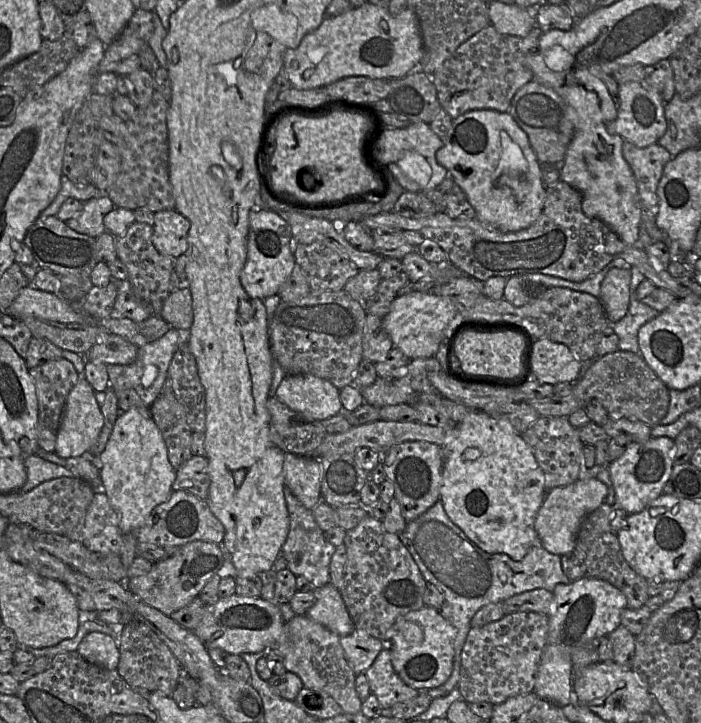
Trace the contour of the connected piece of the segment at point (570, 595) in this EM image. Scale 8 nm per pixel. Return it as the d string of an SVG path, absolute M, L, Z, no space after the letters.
M584 576L568 584L557 584L553 591L554 608L548 616L547 643L538 666L533 693L539 699L563 707L571 702L574 668L572 651L594 638L608 636L620 626L626 598L610 583Z

